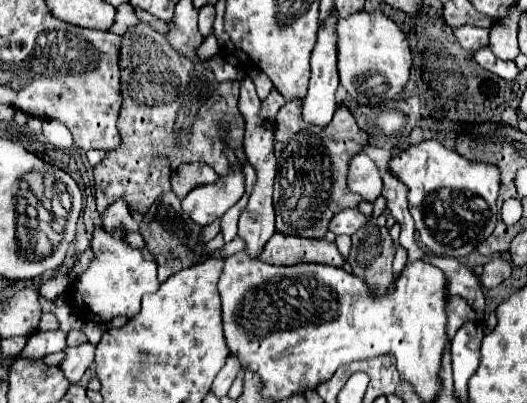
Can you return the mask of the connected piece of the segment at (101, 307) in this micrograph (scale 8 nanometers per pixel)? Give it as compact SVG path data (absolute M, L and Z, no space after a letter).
M99 229L93 233L93 243L95 259L91 261L89 269L71 285L71 303L77 311L83 313L83 317L109 323L111 319L125 315L125 317L135 317L141 307L141 297L145 293L155 293L159 289L159 279L157 279L157 265L153 261L147 261L139 249L129 247L123 241L123 235L119 231L109 233L105 229Z

